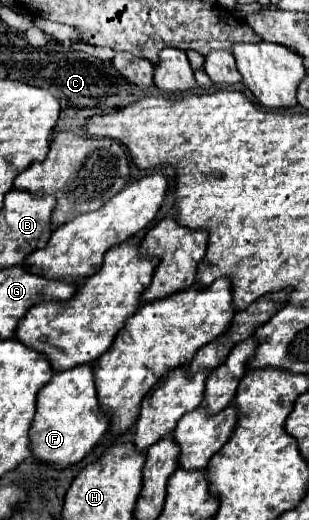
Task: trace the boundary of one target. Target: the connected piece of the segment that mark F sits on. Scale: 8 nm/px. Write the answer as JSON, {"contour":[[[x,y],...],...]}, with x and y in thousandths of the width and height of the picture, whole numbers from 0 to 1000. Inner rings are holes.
{"contour":[[[265,700],[214,715],[181,715],[129,750],[117,769],[117,800],[97,823],[97,865],[123,888],[207,904],[214,896],[259,888],[330,842],[343,823],[350,800],[317,781],[298,704]]]}

